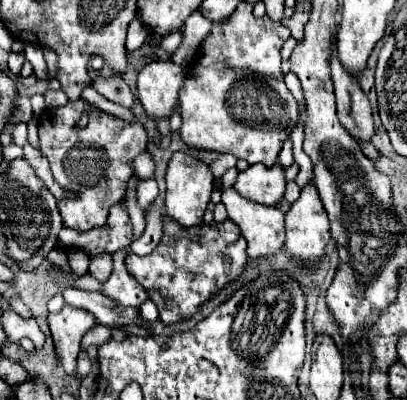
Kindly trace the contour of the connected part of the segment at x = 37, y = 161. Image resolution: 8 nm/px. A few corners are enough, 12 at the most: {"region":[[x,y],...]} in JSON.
{"region":[[30,143],[24,159],[30,161],[40,181],[62,201],[64,189],[56,185],[48,159]]}

